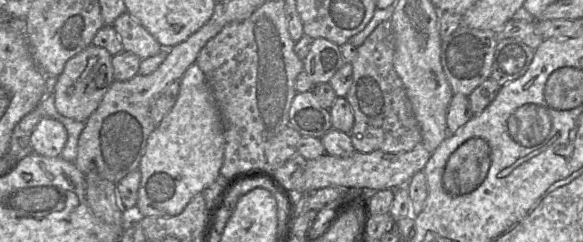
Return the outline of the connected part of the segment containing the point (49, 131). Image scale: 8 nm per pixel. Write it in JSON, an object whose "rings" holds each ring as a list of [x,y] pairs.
{"rings":[[[50,117],[40,119],[34,128],[30,143],[32,152],[44,157],[58,157],[67,141],[67,130],[62,123]]]}

